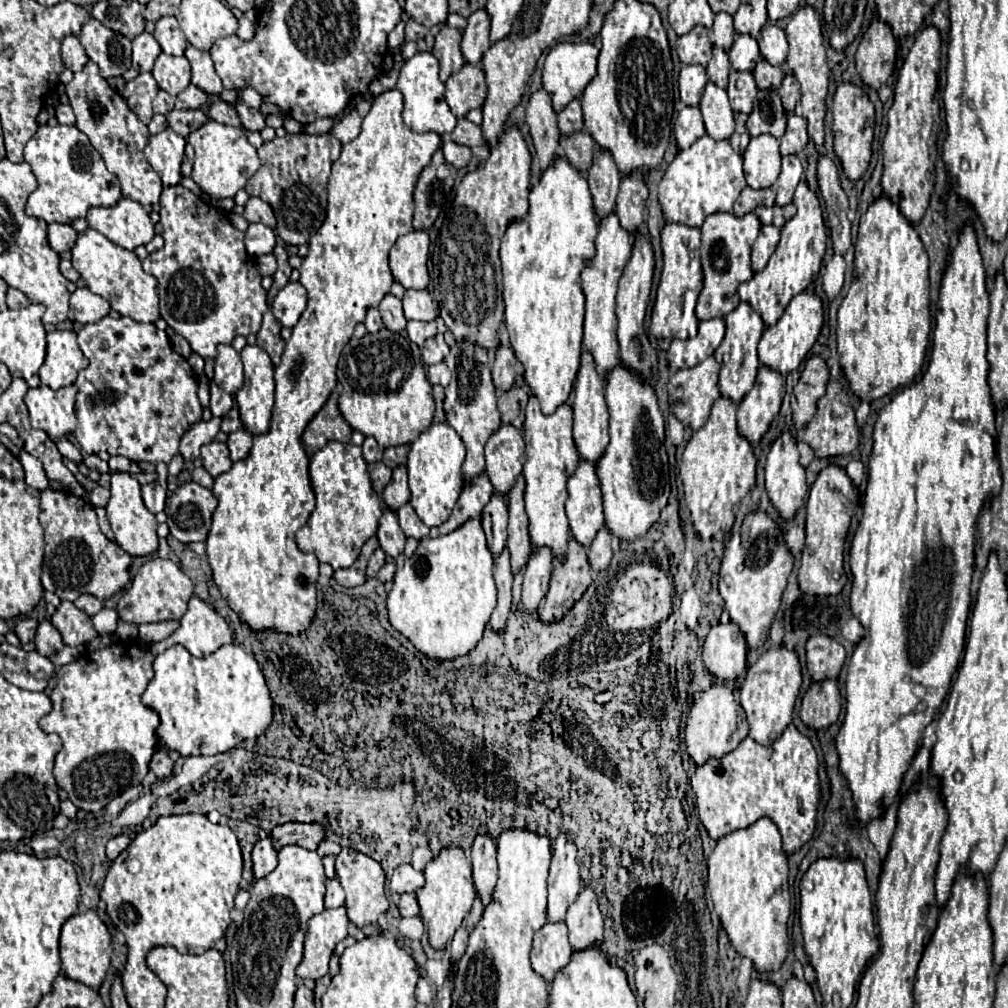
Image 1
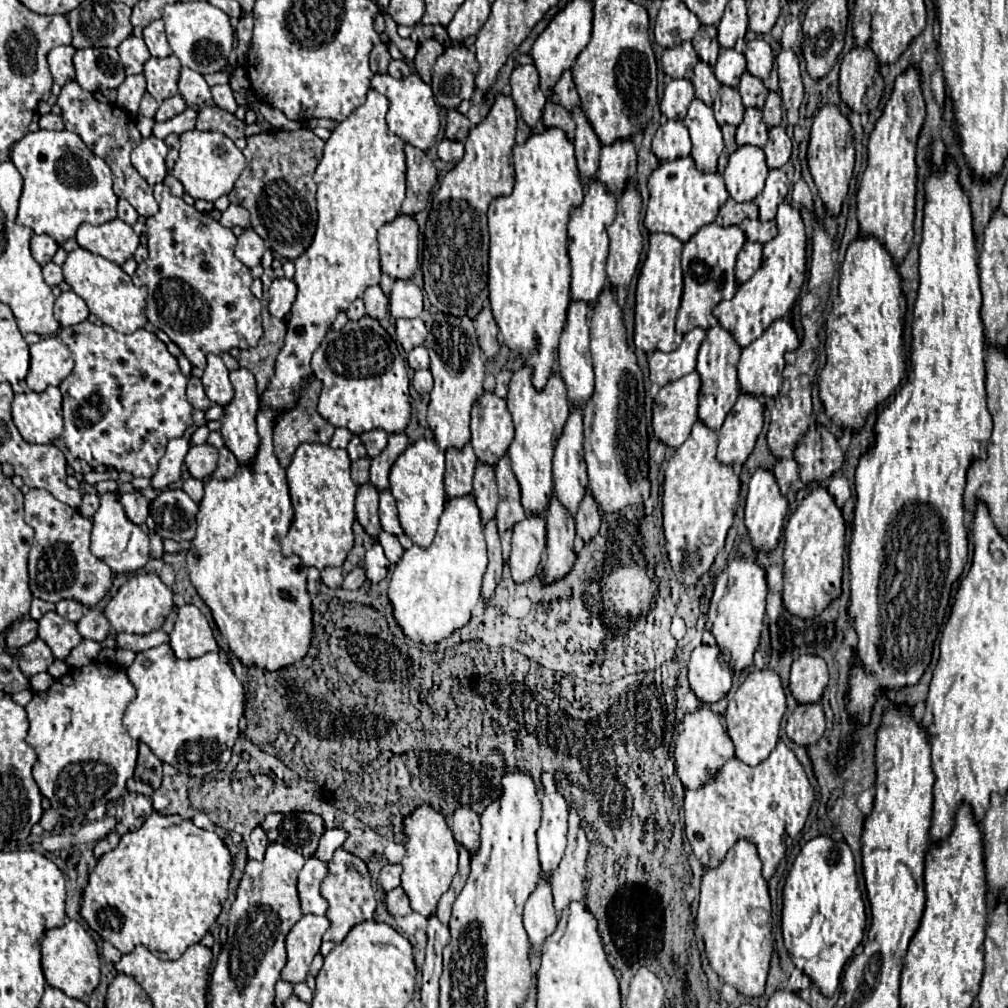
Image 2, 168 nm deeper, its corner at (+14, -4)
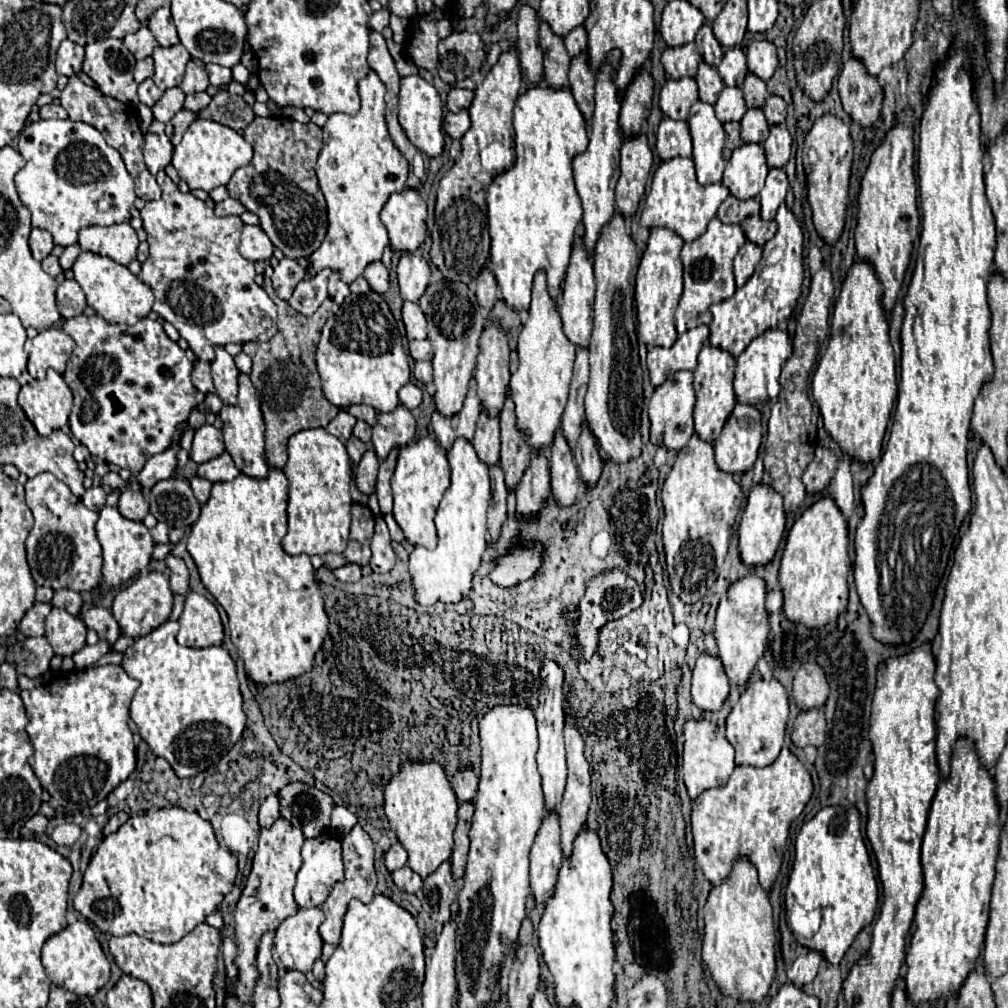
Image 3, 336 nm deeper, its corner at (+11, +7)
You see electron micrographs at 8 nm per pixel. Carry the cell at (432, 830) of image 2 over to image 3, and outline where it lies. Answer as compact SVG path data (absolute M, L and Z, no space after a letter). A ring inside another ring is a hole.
M404 760L398 772L384 788L384 812L390 828L408 850L408 866L426 878L452 854L452 834L456 828L458 798L446 776L446 770L432 760Z

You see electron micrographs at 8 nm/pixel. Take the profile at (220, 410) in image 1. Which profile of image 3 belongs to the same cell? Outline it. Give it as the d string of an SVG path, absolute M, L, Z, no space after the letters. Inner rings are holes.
M194 360L192 382L194 382L194 386L196 386L200 392L204 392L204 394L214 392L214 382L212 382L212 376L210 376L210 364L208 364L208 362Z

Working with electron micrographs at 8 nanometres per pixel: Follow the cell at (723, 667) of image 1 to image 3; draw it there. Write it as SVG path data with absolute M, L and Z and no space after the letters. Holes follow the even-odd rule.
M702 654L692 674L692 702L702 712L718 712L728 698L728 676L716 656Z

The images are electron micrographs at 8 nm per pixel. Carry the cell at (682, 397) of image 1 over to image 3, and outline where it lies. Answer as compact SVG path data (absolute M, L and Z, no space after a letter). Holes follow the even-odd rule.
M688 370L672 374L662 386L658 386L648 404L650 442L664 446L668 450L682 450L688 444L688 438L694 434L694 420L692 420L694 402L696 402L696 396L692 388L692 372Z

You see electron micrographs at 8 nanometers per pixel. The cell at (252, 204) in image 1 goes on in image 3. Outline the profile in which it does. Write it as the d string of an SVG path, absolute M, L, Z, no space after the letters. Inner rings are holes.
M226 198L226 200L222 200L222 202L216 202L216 206L214 206L214 214L216 214L216 216L230 216L230 214L240 216L244 210L246 210L246 208L242 206L242 202L238 202L238 200L234 200L234 198Z

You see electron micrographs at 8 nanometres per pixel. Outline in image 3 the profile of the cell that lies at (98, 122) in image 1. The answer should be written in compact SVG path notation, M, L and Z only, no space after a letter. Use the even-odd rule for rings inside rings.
M76 74L70 76L68 80L68 86L62 90L62 96L60 96L60 104L64 106L64 110L68 112L70 120L80 120L80 122L86 122L90 126L94 126L96 130L102 132L102 136L106 138L106 144L116 148L120 154L122 154L122 160L130 172L130 176L134 178L134 184L136 184L136 194L150 202L150 200L158 200L160 198L160 186L156 182L156 178L148 172L148 168L144 166L144 160L142 160L142 144L144 144L144 136L142 136L142 130L138 126L138 118L136 118L136 110L116 98L110 98L110 96L104 96L98 88L94 86L86 86Z

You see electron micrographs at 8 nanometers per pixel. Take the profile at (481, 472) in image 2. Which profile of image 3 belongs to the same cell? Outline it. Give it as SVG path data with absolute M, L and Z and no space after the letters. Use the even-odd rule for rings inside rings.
M480 412L480 418L476 422L476 434L472 438L472 444L488 466L494 466L500 460L500 428L498 418Z

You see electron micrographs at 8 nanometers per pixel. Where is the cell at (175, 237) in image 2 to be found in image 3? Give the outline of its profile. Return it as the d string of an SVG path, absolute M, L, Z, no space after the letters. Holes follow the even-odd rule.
M160 170L156 178L162 196L140 210L150 256L138 274L156 296L152 310L170 322L188 342L196 358L204 362L212 362L216 346L270 340L276 334L278 310L266 290L254 282L254 262L242 258L238 252L244 226L240 216L218 218L202 200L182 194L166 172Z

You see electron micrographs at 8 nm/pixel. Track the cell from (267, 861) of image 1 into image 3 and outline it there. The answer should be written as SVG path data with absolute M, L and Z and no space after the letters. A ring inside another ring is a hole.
M270 794L260 806L260 826L270 828L280 818L280 800L276 794Z

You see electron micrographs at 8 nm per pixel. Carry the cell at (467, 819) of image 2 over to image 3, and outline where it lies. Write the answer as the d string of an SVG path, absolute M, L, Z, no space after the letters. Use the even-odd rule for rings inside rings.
M460 768L452 776L452 788L458 796L458 800L474 800L478 790L478 776L472 768Z

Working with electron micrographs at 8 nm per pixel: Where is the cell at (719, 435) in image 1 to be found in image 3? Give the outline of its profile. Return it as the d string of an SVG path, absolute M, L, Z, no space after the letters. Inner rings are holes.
M696 434L678 452L678 458L662 486L664 522L662 542L666 552L666 566L672 592L684 604L696 604L714 586L718 572L728 552L732 526L742 506L742 490L738 482L718 470L714 462L714 446L702 442Z

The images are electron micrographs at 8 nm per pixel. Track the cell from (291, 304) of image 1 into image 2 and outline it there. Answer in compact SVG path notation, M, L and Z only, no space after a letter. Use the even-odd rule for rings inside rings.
M275 279L269 287L269 313L285 319L295 301L295 283L291 279Z

